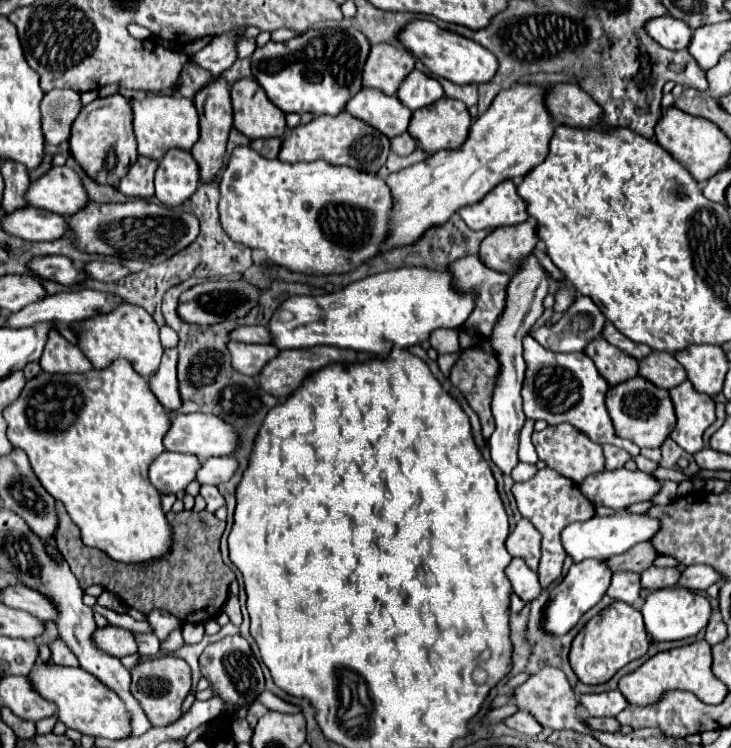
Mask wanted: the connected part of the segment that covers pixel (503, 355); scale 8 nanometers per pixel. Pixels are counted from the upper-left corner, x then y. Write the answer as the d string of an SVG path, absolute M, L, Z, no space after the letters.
M532 254L524 264L520 264L520 272L516 272L508 284L508 298L506 298L506 310L500 318L500 322L494 328L494 334L490 338L490 344L496 352L496 358L500 360L500 380L496 382L494 400L492 400L492 414L496 420L496 430L488 440L490 454L494 464L504 472L510 474L512 468L516 468L518 460L518 436L524 426L524 410L522 410L522 382L524 382L524 358L522 358L522 338L528 334L530 326L542 316L542 300L548 294L548 280L546 272Z

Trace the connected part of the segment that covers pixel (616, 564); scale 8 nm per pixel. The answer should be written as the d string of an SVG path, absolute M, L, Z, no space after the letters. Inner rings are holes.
M642 542L642 544L636 544L634 548L630 548L630 550L624 552L624 554L618 554L618 556L608 558L606 564L608 564L608 568L610 568L612 572L626 570L626 572L636 572L636 574L640 574L640 572L644 572L646 568L652 566L652 562L654 562L656 556L658 556L658 554L652 552L652 546L650 546L648 542Z

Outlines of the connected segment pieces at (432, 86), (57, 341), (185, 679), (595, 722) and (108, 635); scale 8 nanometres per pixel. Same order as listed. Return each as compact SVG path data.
M414 70L412 74L408 74L398 90L400 102L404 106L408 106L412 112L434 104L442 96L444 96L444 90L442 90L440 82L420 70Z
M52 328L48 332L40 366L44 372L88 372L92 362L80 352L78 346L68 342L56 328Z
M146 658L142 660L138 666L134 666L132 670L132 694L136 696L136 700L140 700L142 710L146 712L148 720L152 722L152 726L168 726L172 722L176 722L182 716L182 702L186 698L186 694L192 688L192 674L190 674L190 666L180 660L180 658Z
M586 718L586 726L590 730L600 730L600 732L616 732L620 724L614 718Z
M118 626L96 628L96 632L92 634L92 640L102 652L106 652L110 656L116 656L116 658L130 656L138 650L134 634L130 630L118 628Z

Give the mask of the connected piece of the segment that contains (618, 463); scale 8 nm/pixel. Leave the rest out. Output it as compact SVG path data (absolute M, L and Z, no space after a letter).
M604 444L604 458L606 458L606 468L608 470L616 470L616 468L622 468L626 464L626 460L630 460L628 452L622 450L622 448L616 448L612 444Z

